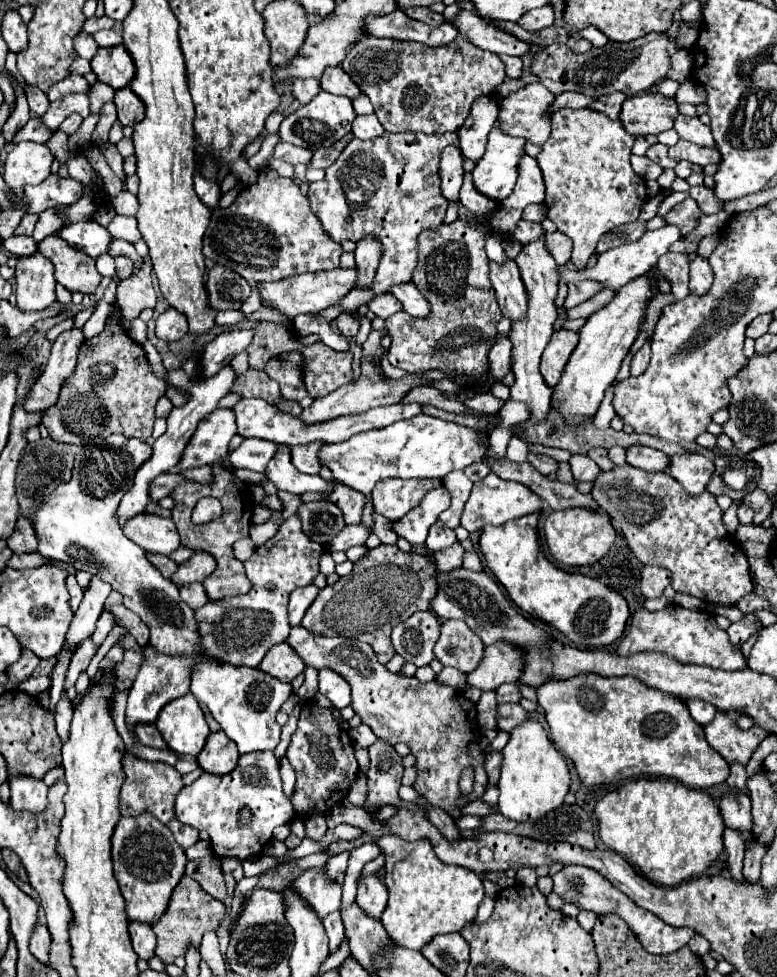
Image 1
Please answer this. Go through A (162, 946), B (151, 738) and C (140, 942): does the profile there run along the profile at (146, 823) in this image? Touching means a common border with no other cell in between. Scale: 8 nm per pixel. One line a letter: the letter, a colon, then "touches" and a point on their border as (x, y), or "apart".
A: touches (169, 899)
B: apart
C: touches (140, 920)

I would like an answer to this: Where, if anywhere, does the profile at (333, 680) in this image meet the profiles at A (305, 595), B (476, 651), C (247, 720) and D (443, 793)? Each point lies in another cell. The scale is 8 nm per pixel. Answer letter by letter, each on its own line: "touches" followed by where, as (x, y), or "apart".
A: apart
B: apart
C: apart
D: touches (343, 678)

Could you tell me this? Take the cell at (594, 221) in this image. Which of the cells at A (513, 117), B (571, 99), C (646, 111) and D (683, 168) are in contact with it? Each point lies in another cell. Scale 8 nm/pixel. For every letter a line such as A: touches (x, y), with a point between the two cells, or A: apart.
A: touches (549, 131)
B: touches (569, 108)
C: touches (624, 129)
D: apart

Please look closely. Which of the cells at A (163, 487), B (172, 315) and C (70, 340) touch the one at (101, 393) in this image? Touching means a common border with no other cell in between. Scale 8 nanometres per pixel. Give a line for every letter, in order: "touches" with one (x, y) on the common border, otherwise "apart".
A: apart
B: apart
C: touches (67, 379)

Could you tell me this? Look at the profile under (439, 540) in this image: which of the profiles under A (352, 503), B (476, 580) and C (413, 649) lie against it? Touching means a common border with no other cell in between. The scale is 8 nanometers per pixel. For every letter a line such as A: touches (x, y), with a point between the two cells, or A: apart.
A: apart
B: apart
C: apart

